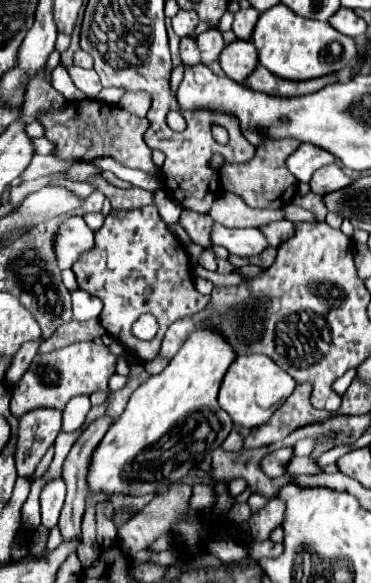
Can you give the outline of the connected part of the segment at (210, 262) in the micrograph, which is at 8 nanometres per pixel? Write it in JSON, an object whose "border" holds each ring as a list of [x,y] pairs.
{"border":[[[204,248],[204,250],[202,250],[202,254],[200,254],[200,258],[198,258],[198,264],[200,264],[202,268],[206,268],[206,270],[216,270],[216,256],[214,256],[212,248]]]}

